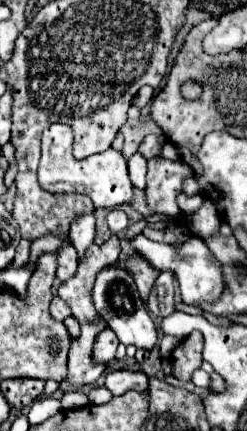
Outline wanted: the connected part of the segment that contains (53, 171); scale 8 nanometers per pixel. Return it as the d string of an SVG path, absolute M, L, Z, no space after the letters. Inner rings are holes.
M61 122L51 124L41 137L41 157L38 166L38 181L47 192L51 194L87 194L95 208L117 208L127 204L133 196L133 184L127 174L127 162L121 152L109 148L101 154L93 154L89 158L77 160L73 158L74 134L71 127Z

